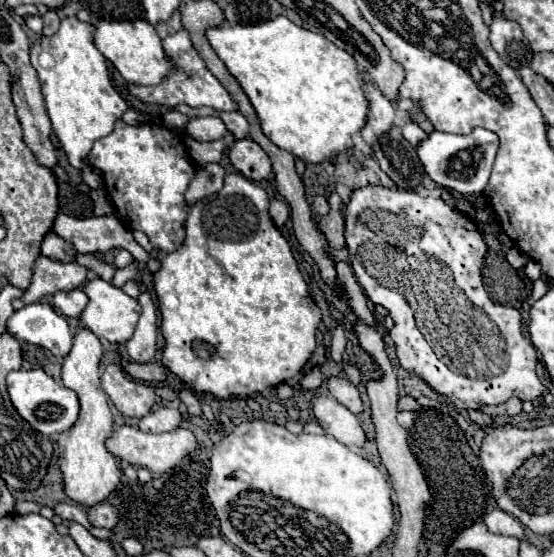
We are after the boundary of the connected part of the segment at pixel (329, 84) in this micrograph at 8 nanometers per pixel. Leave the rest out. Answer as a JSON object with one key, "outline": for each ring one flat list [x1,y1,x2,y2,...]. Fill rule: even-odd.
{"outline":[[276,17,258,25,228,25,210,27,206,37,224,61,226,69,240,83,260,119,264,135,280,149,310,163,322,163,332,153,342,153,352,147,352,135,364,127,368,115,368,101,362,91,364,73,356,69,356,61,344,49,332,45,324,35,312,33,294,25,288,17]]}

